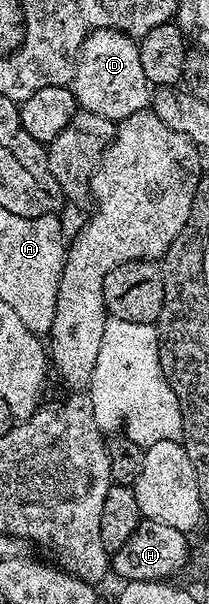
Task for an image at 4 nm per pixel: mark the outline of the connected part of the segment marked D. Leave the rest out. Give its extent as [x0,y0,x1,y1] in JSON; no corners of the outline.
[74,28,150,122]

